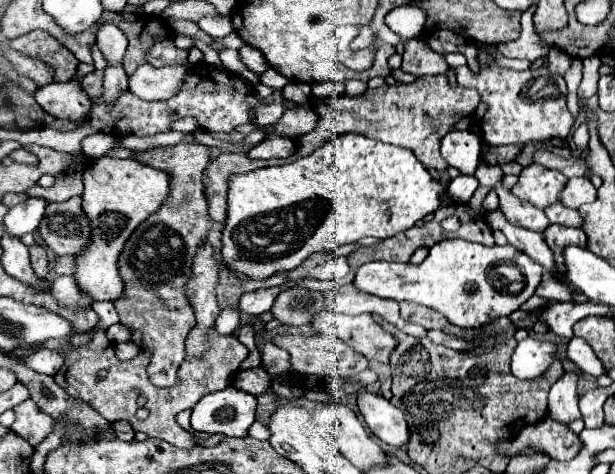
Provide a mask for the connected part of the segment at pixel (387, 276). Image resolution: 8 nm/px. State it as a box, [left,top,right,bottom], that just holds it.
[353,239,543,327]

